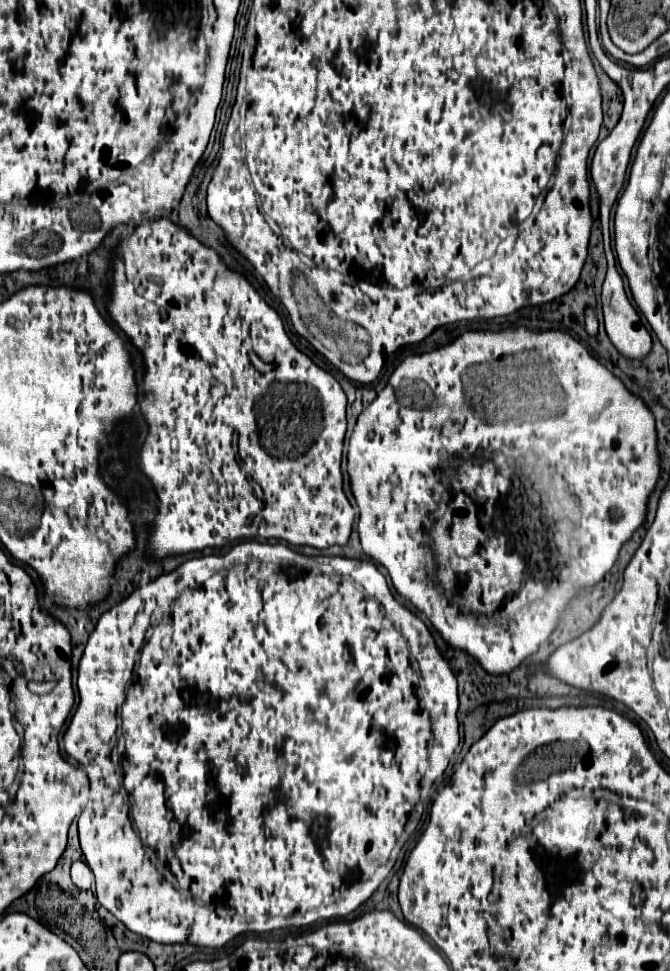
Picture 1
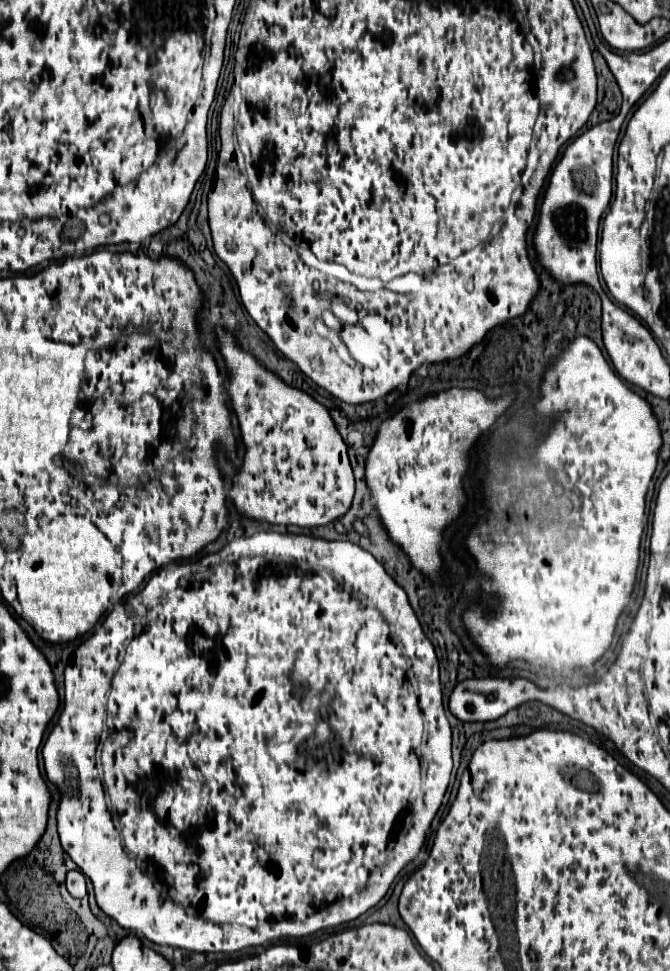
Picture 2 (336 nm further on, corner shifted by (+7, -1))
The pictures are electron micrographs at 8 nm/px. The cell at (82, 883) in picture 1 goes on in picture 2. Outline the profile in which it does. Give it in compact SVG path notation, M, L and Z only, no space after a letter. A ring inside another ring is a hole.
M78 870L68 872L66 876L66 888L74 898L84 898L86 896L86 876Z

